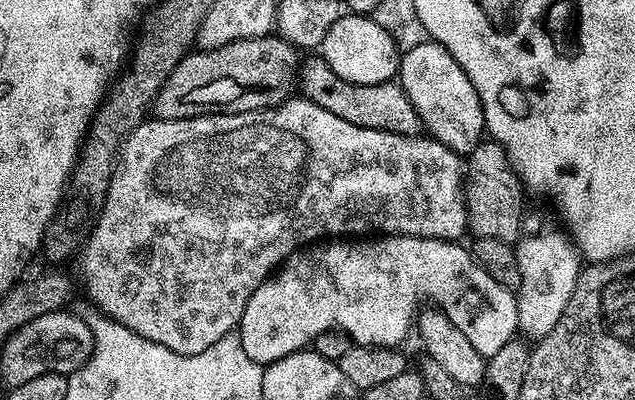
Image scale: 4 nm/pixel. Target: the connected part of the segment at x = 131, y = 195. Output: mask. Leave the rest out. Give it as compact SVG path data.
M290 97L285 102L278 103L274 107L264 107L262 111L198 113L190 119L146 118L126 137L125 142L122 143L113 169L113 176L107 189L105 207L101 210L101 216L98 217L97 224L93 227L93 231L90 233L89 239L85 242L85 246L79 251L79 258L81 257L81 279L85 282L86 292L84 291L84 294L87 296L89 302L94 303L104 315L111 317L115 321L119 321L119 325L127 325L127 329L139 333L139 337L147 337L147 341L155 341L159 345L163 345L180 355L194 355L195 353L203 353L203 349L211 349L211 345L215 345L215 341L219 341L219 337L230 334L240 324L243 317L243 309L247 309L247 301L251 301L251 293L255 293L255 289L259 289L259 285L263 285L263 281L274 274L280 268L281 264L302 245L316 244L326 237L369 237L374 233L380 233L381 235L417 235L420 239L460 240L462 238L460 235L463 233L466 234L469 225L469 218L465 212L462 156L455 154L451 149L447 149L447 145L443 145L438 139L432 137L421 138L420 134L396 135L395 133L387 133L379 129L363 129L359 125L351 125L351 121L343 121L343 117L335 117L335 113L327 113L327 109L319 109L319 105L315 105L310 99L304 97Z

